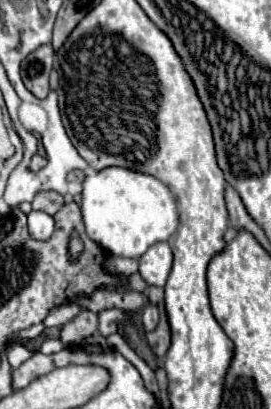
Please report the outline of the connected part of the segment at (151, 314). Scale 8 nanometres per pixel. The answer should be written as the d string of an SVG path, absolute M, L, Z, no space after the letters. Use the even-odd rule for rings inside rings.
M147 305L141 317L143 317L143 327L145 327L145 331L151 331L151 329L155 329L157 323L159 323L159 309L157 309L155 305Z

